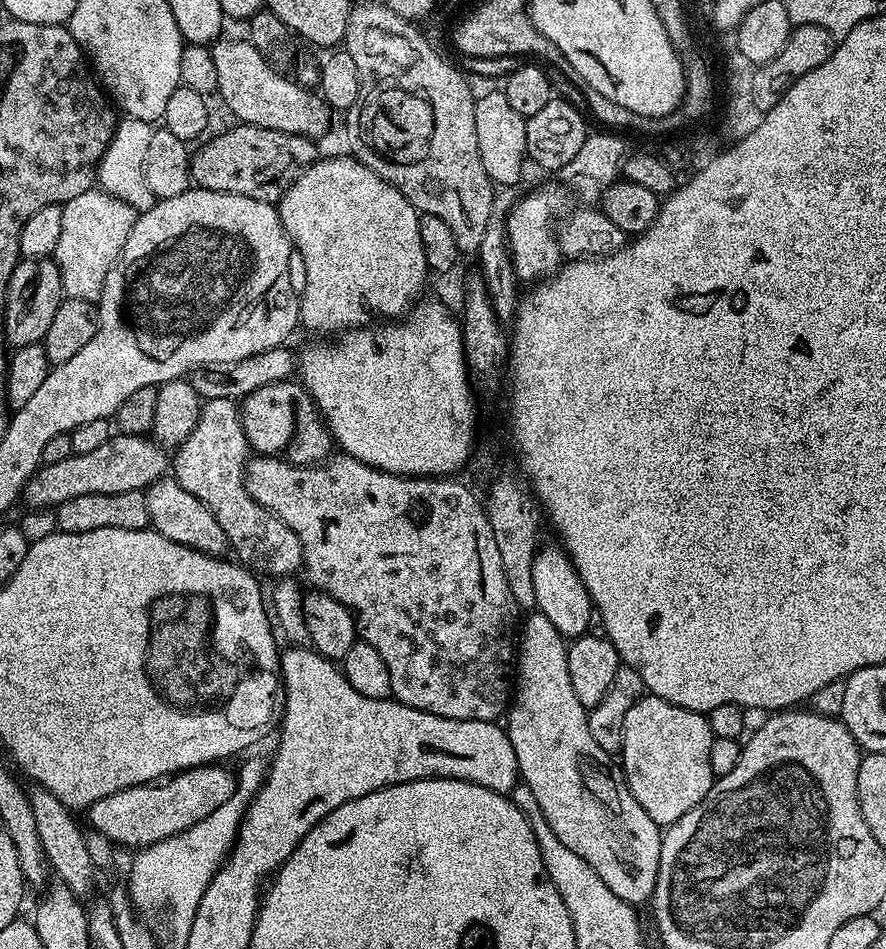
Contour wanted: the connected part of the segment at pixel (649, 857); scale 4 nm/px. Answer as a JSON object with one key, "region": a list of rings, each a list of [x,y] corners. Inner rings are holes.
{"region":[[[532,612],[527,616],[518,634],[514,693],[511,708],[506,714],[506,731],[518,762],[519,777],[528,786],[527,793],[537,799],[550,830],[574,854],[593,866],[594,872],[618,898],[633,906],[647,905],[652,899],[658,878],[662,854],[661,825],[656,824],[654,818],[642,810],[642,806],[638,806],[638,798],[634,798],[625,782],[623,767],[611,753],[598,745],[590,733],[588,710],[575,697],[570,683],[565,637],[545,615]]]}

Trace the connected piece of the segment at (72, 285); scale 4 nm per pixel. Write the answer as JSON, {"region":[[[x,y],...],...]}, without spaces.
{"region":[[[96,186],[62,205],[62,235],[58,238],[54,259],[60,267],[65,297],[99,301],[106,274],[116,265],[122,246],[126,246],[137,215],[135,208]]]}

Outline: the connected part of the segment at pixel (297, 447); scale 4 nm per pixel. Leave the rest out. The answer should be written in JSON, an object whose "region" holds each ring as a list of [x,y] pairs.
{"region":[[[289,378],[270,386],[262,386],[239,401],[238,407],[248,446],[253,453],[283,457],[284,451],[292,444],[291,463],[315,466],[329,459],[334,441],[320,409],[312,401],[312,395],[303,383]]]}

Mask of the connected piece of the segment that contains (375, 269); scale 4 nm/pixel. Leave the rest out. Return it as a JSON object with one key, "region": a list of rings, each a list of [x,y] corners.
{"region":[[[343,154],[344,156],[332,156],[329,160],[317,159],[306,171],[293,182],[286,190],[286,194],[279,202],[278,211],[280,221],[286,230],[293,249],[298,253],[298,260],[304,263],[304,288],[299,289],[300,298],[300,324],[308,332],[336,332],[343,334],[351,329],[367,325],[375,312],[381,312],[384,318],[403,318],[412,311],[414,305],[421,299],[420,291],[424,283],[430,277],[430,269],[426,262],[426,250],[422,246],[422,234],[420,233],[421,213],[408,201],[400,191],[390,182],[386,182],[374,170],[367,168],[362,162],[358,162],[355,156]]]}

